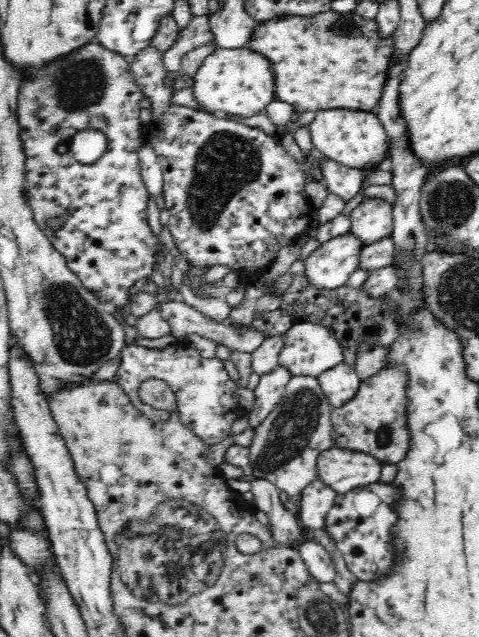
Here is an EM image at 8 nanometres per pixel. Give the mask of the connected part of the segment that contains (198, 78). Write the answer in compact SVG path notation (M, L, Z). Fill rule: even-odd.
M219 48L209 57L205 57L203 65L197 68L192 77L193 97L199 103L201 111L223 117L239 117L249 119L274 100L274 75L268 61L258 53L247 48Z

